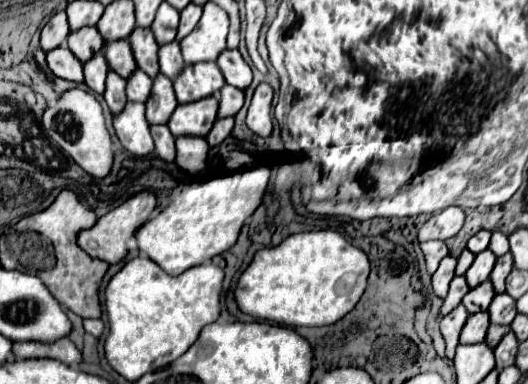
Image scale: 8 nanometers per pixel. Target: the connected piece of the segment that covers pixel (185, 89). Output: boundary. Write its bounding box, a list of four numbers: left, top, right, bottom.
[173,63,225,103]

